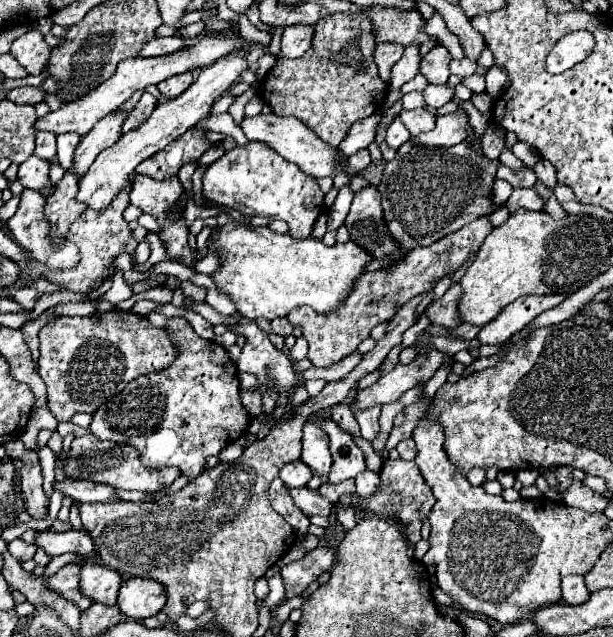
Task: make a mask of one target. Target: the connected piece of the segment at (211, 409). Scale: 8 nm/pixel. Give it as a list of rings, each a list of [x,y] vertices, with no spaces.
[[[171,318],[165,330],[175,344],[177,358],[163,372],[139,376],[119,396],[103,404],[91,422],[99,440],[131,444],[141,452],[141,462],[159,468],[175,466],[189,480],[205,468],[207,456],[217,456],[227,444],[245,434],[249,414],[239,398],[237,364],[213,340],[203,340],[183,318]]]

